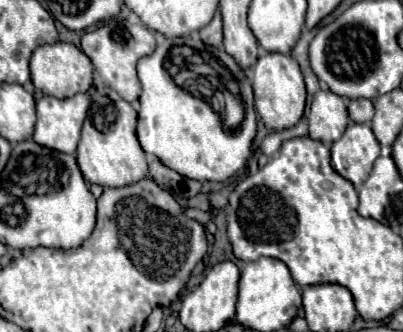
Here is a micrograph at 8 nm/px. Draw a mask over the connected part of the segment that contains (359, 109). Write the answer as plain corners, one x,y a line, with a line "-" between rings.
358,98
358,100
350,100
348,102
348,114
354,122
362,122
362,124
370,124
372,116
374,116
374,106
370,100
366,98

